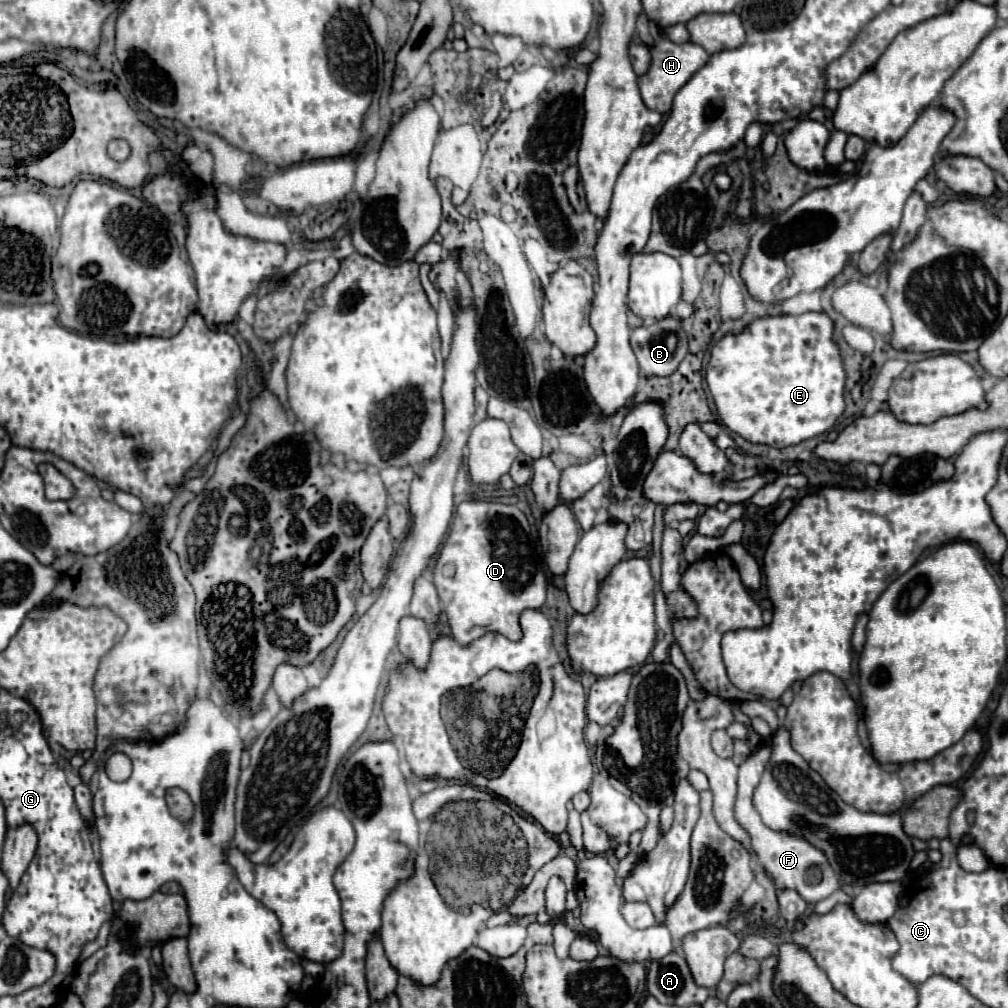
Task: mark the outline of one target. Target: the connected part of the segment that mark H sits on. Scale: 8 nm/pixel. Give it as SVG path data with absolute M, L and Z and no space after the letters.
M651 21L651 35L655 37L655 47L651 47L651 67L649 71L639 77L639 89L641 89L641 95L643 95L643 101L649 109L653 111L659 111L659 113L669 113L671 111L671 103L673 103L673 97L675 93L693 77L693 73L697 73L709 59L709 53L695 45L695 43L673 43L669 39L665 39L657 27L657 23Z

